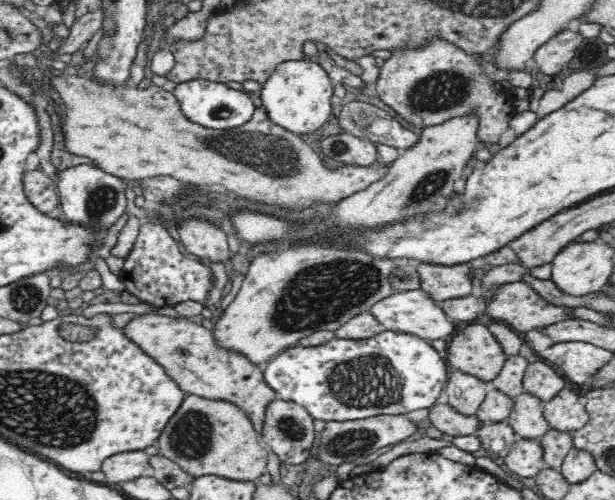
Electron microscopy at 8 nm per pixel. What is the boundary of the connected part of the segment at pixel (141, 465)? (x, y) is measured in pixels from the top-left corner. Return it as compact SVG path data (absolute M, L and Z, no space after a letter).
M143 450L120 452L103 460L101 471L108 483L117 484L140 477L142 470L149 466L149 456Z

